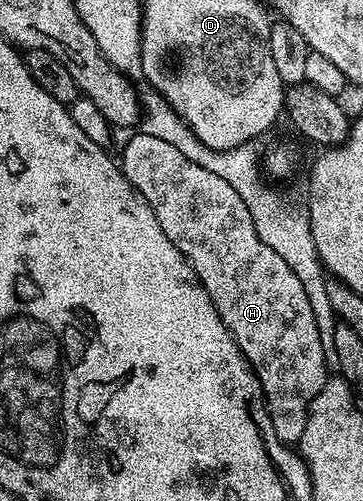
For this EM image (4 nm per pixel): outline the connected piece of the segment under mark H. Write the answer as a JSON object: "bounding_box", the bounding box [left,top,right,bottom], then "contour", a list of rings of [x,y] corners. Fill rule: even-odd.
{"bounding_box":[118,130,330,446],"contour":[[[140,130],[132,135],[136,134],[125,142],[124,153],[118,156],[125,178],[136,187],[138,194],[142,194],[142,198],[146,198],[150,210],[154,210],[154,218],[158,218],[158,226],[162,226],[166,238],[174,242],[200,279],[206,294],[210,294],[210,302],[214,302],[222,322],[238,342],[262,386],[264,401],[268,403],[268,413],[280,440],[289,446],[299,445],[302,430],[306,430],[308,408],[330,378],[329,357],[322,346],[322,338],[314,322],[314,309],[310,306],[310,298],[306,298],[302,282],[298,282],[294,270],[282,262],[282,257],[270,250],[262,238],[258,238],[248,204],[242,202],[226,178],[210,174],[210,170],[206,170],[206,166],[198,166],[198,162],[190,162],[186,154],[170,146],[170,142],[154,138],[154,134]]]}

